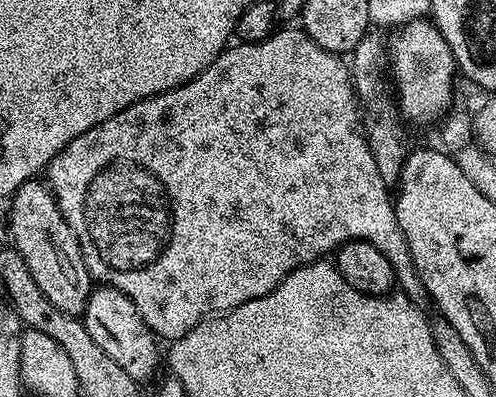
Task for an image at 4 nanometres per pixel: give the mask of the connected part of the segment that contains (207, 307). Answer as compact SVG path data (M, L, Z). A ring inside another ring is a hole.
M300 27L283 28L274 31L266 40L254 44L237 42L226 47L219 58L215 58L215 62L211 62L211 66L207 66L207 70L203 70L203 74L199 74L194 80L180 84L169 92L161 92L158 96L143 98L127 106L127 110L119 110L119 114L107 118L107 122L99 122L99 126L87 130L87 134L79 134L79 138L72 140L49 163L49 190L53 193L67 226L71 226L79 242L89 275L98 285L127 294L127 298L135 302L139 314L143 314L143 322L147 322L153 335L162 341L178 340L206 318L232 312L255 298L271 294L295 269L336 253L342 244L352 240L365 240L375 246L375 250L379 250L383 258L387 258L387 262L391 262L400 295L406 296L412 304L418 306L430 303L427 286L415 270L407 238L397 221L394 197L383 178L379 178L379 166L375 166L373 152L365 138L350 65L346 61L344 64L341 61L344 59L338 53L323 50L323 46L316 44Z

